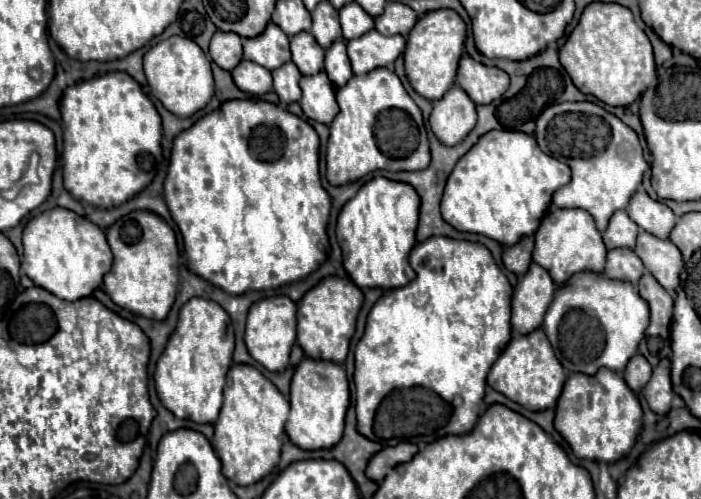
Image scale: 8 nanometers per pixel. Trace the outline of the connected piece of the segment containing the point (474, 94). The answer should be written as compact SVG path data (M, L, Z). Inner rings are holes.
M465 55L459 63L457 83L471 97L475 105L487 105L501 95L509 87L509 75L497 67L487 67Z

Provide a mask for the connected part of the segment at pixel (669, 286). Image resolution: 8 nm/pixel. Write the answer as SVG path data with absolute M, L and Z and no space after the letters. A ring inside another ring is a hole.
M641 231L641 237L637 237L635 253L641 257L645 269L659 281L663 289L667 289L669 293L677 289L679 273L683 269L683 257L671 241L657 239L655 235Z

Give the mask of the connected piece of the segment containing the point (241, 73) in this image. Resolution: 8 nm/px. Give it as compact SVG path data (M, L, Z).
M243 59L233 71L233 81L235 85L243 91L243 93L251 93L251 95L265 95L271 91L271 71Z

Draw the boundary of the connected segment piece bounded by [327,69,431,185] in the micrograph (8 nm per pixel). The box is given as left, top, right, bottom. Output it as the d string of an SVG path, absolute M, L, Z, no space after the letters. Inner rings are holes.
M373 69L373 73L367 73L365 77L353 77L341 93L341 87L337 89L337 103L341 107L341 113L333 119L329 125L329 139L327 143L327 181L331 185L347 185L353 181L359 181L371 171L383 169L383 171L417 171L427 169L431 163L429 153L429 141L427 131L423 127L421 109L415 105L415 101L409 97L409 93L403 89L403 83L399 77L389 69ZM387 109L405 111L411 119L417 121L419 127L419 147L413 155L405 159L389 159L377 149L373 125L377 121L377 115Z

